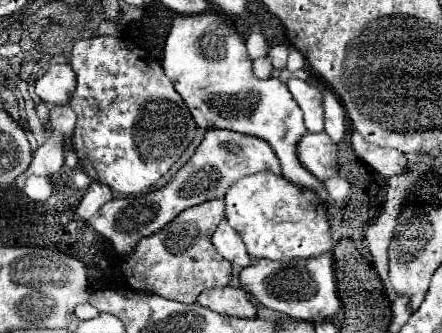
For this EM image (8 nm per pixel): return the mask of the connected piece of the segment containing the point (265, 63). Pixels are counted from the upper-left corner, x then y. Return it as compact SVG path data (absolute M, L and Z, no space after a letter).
M261 57L261 59L255 59L253 61L253 71L257 77L261 79L269 79L271 77L271 71L273 71L273 63L269 57Z

